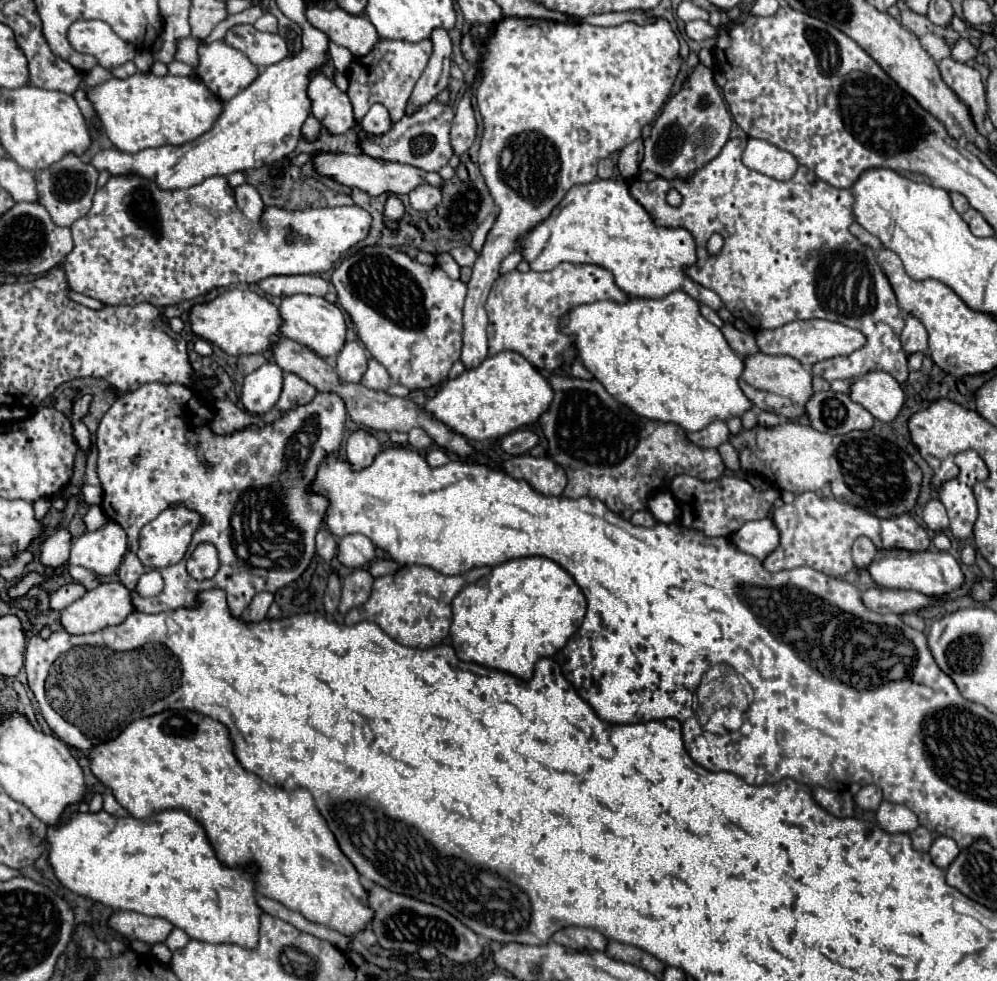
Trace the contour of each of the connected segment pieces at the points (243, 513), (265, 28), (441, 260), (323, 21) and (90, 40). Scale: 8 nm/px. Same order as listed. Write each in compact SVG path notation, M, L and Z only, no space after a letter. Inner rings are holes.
M145 384L135 392L121 394L99 424L97 472L103 486L101 508L107 518L115 520L127 532L129 550L119 566L119 578L133 592L133 604L139 612L157 614L167 610L193 608L197 606L197 596L201 592L221 588L227 594L231 616L239 618L255 594L277 592L279 588L289 586L293 580L297 580L315 554L315 534L323 522L329 500L317 492L311 492L309 486L313 484L321 462L341 448L347 420L345 404L341 402L341 398L337 398L337 394L319 392L307 406L285 412L279 420L267 424L261 430L245 428L233 434L215 434L209 426L213 418L213 404L209 404L209 400L203 398L201 392L181 384ZM173 502L185 502L185 506L197 510L205 522L193 534L185 558L173 566L159 570L165 580L165 590L159 596L141 598L135 592L135 584L141 574L149 572L149 568L141 565L137 558L139 532L147 522L155 520L155 514L159 514ZM201 542L209 542L217 548L219 570L213 578L199 582L187 574L186 562L195 546L199 546Z
M265 12L253 26L255 26L257 30L261 30L261 32L273 32L273 34L279 32L279 28L277 28L277 18L275 18L273 14L269 14L269 12Z
M448 252L436 255L436 265L443 269L450 278L459 280L460 266Z
M317 2L307 6L307 20L323 30L331 42L349 48L357 58L369 54L379 42L379 34L367 16L351 16L341 8L323 10Z
M79 20L69 28L69 42L77 52L85 52L97 58L99 66L113 70L135 56L135 46L121 40L101 20Z

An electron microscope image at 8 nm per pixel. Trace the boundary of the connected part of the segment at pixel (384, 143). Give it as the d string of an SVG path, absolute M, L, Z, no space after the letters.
M433 100L427 106L423 106L421 110L417 110L417 114L403 116L383 136L373 138L371 134L361 132L359 134L359 144L361 144L363 152L373 156L373 158L391 160L391 162L403 162L403 164L417 166L421 170L439 172L449 162L449 158L453 156L453 148L451 148L451 142L449 142L451 120L453 120L453 108L449 104L441 104L441 102Z

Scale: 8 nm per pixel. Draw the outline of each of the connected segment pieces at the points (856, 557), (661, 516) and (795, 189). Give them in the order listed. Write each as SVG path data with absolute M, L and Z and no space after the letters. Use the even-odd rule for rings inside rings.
M861 536L855 540L853 544L853 562L857 568L867 568L875 556L877 548L873 546L873 542L869 542L869 538Z
M659 492L649 500L649 510L661 524L671 524L679 520L679 504L671 492Z
M731 138L721 152L699 168L691 178L673 178L673 188L677 188L683 196L681 206L673 208L665 202L665 194L671 188L671 182L665 178L657 178L653 182L633 180L631 196L639 200L645 210L655 218L659 226L667 228L687 228L697 242L697 264L685 268L687 276L697 284L719 294L727 310L737 318L749 318L749 326L755 330L763 328L779 328L793 320L823 319L841 322L865 334L867 344L855 350L849 356L837 356L829 360L821 360L813 364L813 374L833 380L855 380L867 372L883 370L889 372L897 382L905 382L909 378L907 358L901 348L901 330L905 326L905 314L897 306L897 298L885 278L883 270L877 266L875 254L869 246L861 244L851 232L849 226L855 220L853 216L853 194L851 190L833 188L827 182L821 182L813 170L799 166L791 180L779 182L761 172L749 170L741 162L741 154L745 150L745 140ZM719 232L725 240L723 250L717 256L711 256L705 248L705 242L711 234Z

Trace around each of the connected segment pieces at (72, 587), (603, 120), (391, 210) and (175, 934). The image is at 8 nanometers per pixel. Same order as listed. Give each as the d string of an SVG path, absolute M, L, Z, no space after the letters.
M69 582L65 586L61 586L53 596L51 596L51 608L53 610L63 610L67 608L71 602L79 600L85 594L85 586L77 584L77 582Z
M505 18L499 22L497 30L493 30L493 38L481 46L475 46L473 38L469 38L469 26L465 26L461 50L473 64L477 64L477 56L483 54L483 78L475 94L485 128L479 148L479 170L497 206L497 218L473 266L463 308L465 332L461 364L465 370L471 370L487 358L485 298L491 284L499 278L501 260L509 256L539 222L549 218L571 186L587 184L597 178L599 160L623 150L641 136L641 128L653 122L667 102L681 58L679 40L665 18L655 18L651 24L625 22L611 28L535 18Z
M389 194L389 198L385 200L385 208L383 208L385 228L389 228L391 232L397 232L403 214L405 214L405 206L403 206L403 202L399 200L399 196Z
M173 928L171 930L171 934L167 936L167 940L165 940L165 944L167 944L167 948L173 952L173 950L179 950L179 948L183 948L185 944L189 942L189 936L181 930L181 928Z

